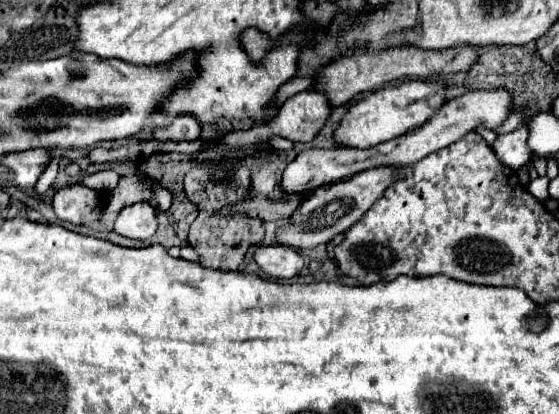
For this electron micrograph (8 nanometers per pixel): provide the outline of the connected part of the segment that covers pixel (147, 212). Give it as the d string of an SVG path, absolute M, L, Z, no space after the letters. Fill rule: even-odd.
M137 202L123 208L113 224L113 230L127 238L147 240L157 232L157 224L157 208L149 202Z

